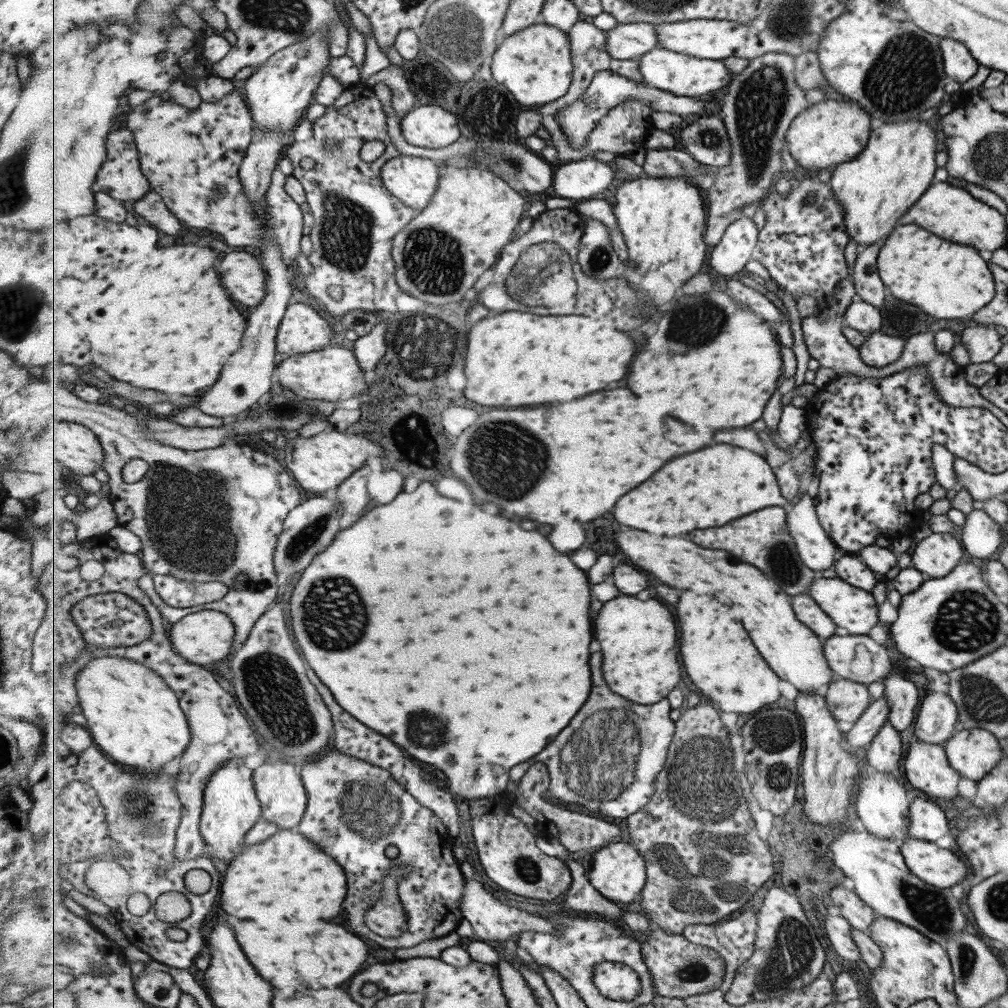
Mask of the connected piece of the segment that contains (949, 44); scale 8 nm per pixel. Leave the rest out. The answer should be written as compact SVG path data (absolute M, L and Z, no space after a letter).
M939 38L939 40L939 51L941 51L943 70L947 80L954 80L958 83L969 80L979 68L977 61L969 54L963 44L948 39Z

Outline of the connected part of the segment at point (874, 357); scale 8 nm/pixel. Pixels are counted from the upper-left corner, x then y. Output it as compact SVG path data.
M875 331L865 334L865 341L859 345L858 352L866 366L882 368L899 358L904 344L905 340L901 338Z

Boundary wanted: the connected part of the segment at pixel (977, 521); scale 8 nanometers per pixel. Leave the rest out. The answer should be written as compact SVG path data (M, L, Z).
M981 510L966 515L961 531L961 547L971 558L987 559L1001 542L999 524Z

